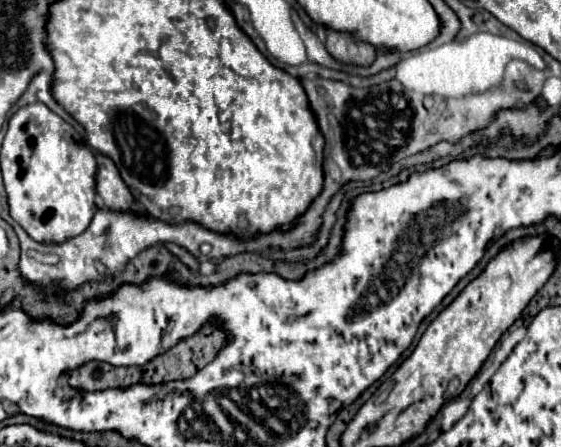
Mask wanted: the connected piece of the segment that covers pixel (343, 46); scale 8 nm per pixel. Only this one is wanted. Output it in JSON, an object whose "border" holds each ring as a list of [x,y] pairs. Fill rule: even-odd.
{"border":[[[327,29],[327,39],[325,39],[327,51],[343,63],[355,63],[355,65],[369,65],[375,57],[375,47],[355,39],[351,33],[345,31],[335,31]]]}

